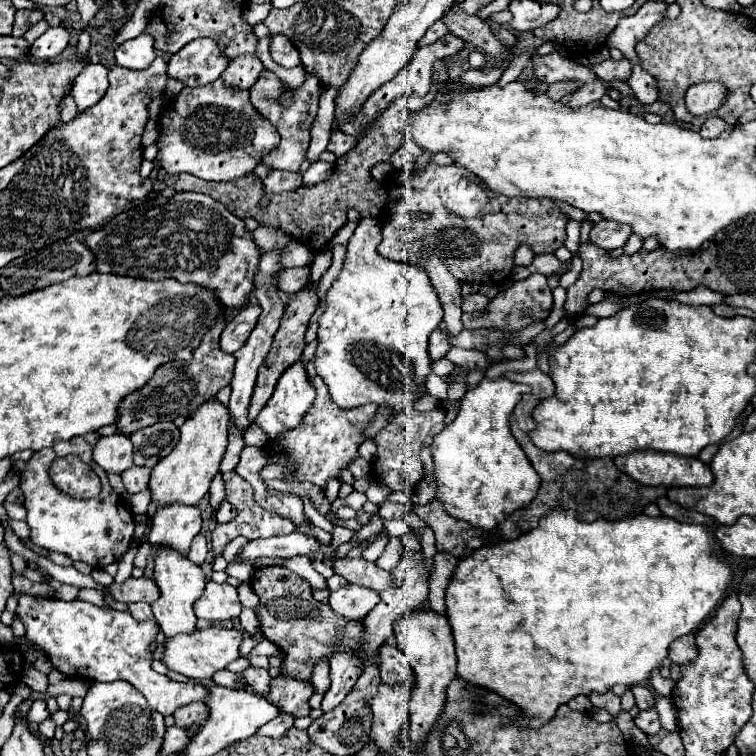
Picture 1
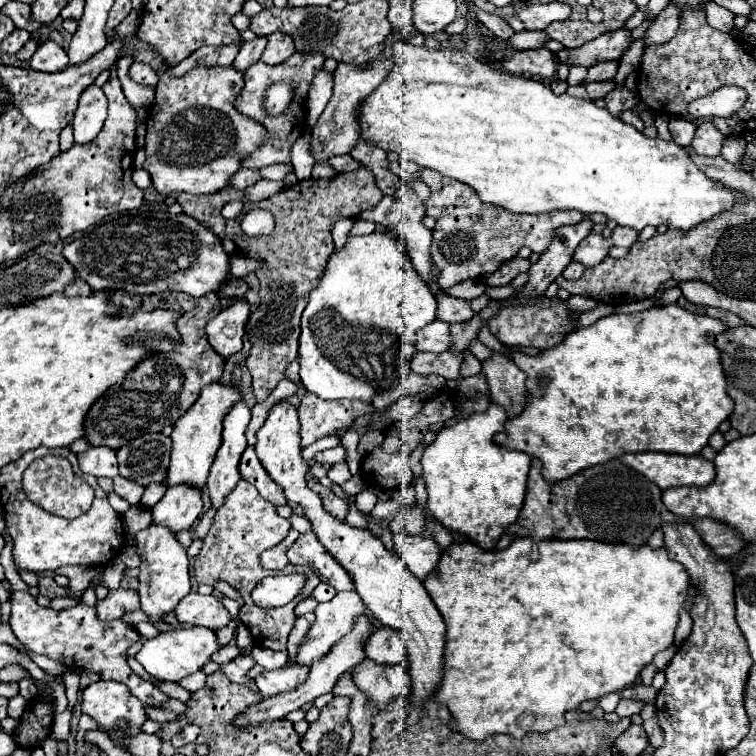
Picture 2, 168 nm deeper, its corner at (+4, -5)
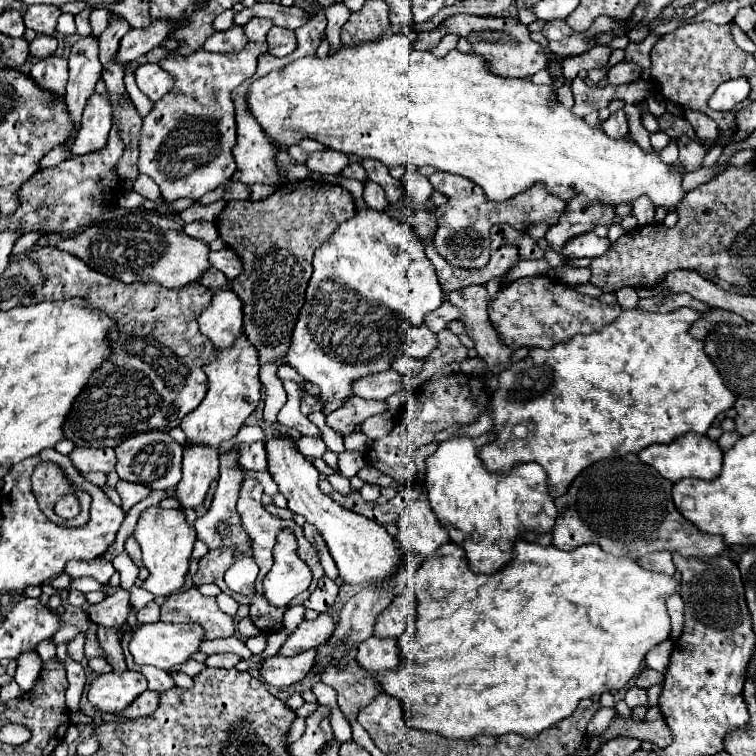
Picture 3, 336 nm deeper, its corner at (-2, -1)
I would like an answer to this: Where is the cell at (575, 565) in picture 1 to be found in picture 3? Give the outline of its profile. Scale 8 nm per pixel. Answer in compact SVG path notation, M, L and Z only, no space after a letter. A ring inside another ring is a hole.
M518 541L514 559L498 573L494 575L476 575L470 571L466 557L462 555L462 549L456 543L446 543L430 561L424 561L414 577L414 589L418 597L418 607L416 607L416 617L410 623L410 633L404 633L400 639L400 657L402 665L390 673L376 673L374 681L378 687L400 699L404 705L406 713L406 723L414 729L422 731L434 731L446 739L474 739L476 735L506 735L506 733L518 733L524 737L534 737L548 729L550 725L562 721L564 717L570 717L576 711L578 701L600 695L610 689L620 689L624 687L630 677L640 669L640 661L644 655L660 645L664 639L670 635L670 619L666 611L666 597L674 593L676 589L676 579L668 577L664 573L652 573L642 569L636 559L632 557L614 557L610 553L604 553L596 543L582 545L574 551L560 551L558 547L542 547L538 543L526 543Z

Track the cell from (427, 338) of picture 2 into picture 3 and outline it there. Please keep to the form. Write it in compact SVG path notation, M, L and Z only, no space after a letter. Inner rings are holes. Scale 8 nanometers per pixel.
M414 325L414 329L406 331L406 343L402 351L414 359L428 357L438 347L436 333L432 333L426 325Z

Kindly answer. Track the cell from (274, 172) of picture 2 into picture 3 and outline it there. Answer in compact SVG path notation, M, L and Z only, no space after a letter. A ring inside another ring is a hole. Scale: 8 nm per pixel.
M316 151L310 153L306 165L310 171L320 173L320 175L338 175L342 173L342 169L350 163L350 157L346 153L338 153L338 151Z

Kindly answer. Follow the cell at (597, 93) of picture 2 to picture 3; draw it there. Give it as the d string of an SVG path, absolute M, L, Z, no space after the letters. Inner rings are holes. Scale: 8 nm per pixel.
M622 61L618 65L614 65L608 71L608 83L610 85L624 85L624 83L634 83L642 77L642 69L632 63L632 61Z

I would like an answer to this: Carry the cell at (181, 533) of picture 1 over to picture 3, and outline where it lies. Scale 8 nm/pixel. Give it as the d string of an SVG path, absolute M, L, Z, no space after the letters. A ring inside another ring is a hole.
M190 445L182 451L184 475L176 489L176 499L180 499L182 509L196 507L204 501L210 483L218 477L220 461L214 449L202 449L202 445Z

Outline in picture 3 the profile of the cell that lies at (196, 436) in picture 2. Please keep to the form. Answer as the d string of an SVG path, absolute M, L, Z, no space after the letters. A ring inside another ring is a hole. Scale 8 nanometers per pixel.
M242 333L230 349L216 351L216 359L204 367L204 373L208 375L208 393L204 401L188 413L180 427L186 433L188 445L200 443L200 445L210 445L218 449L222 441L232 439L238 429L244 425L244 421L254 413L262 393L260 393L260 361L258 361L258 351L250 345L246 335Z

